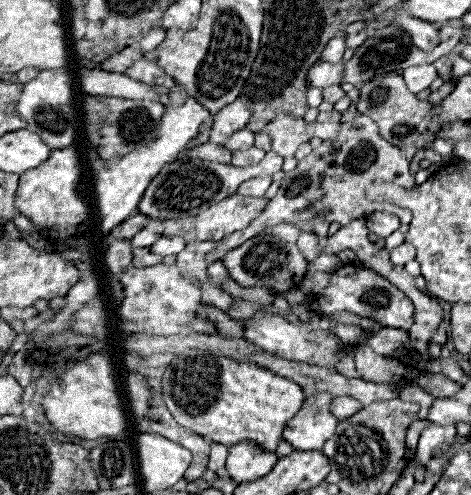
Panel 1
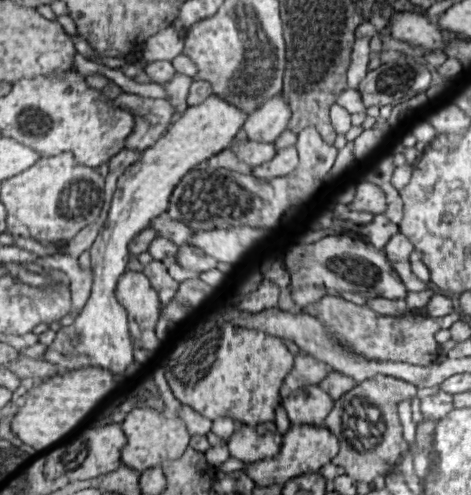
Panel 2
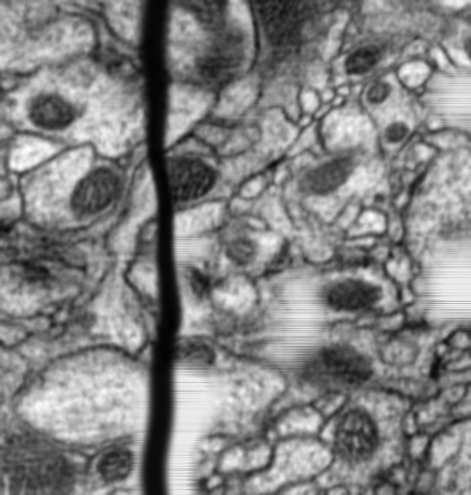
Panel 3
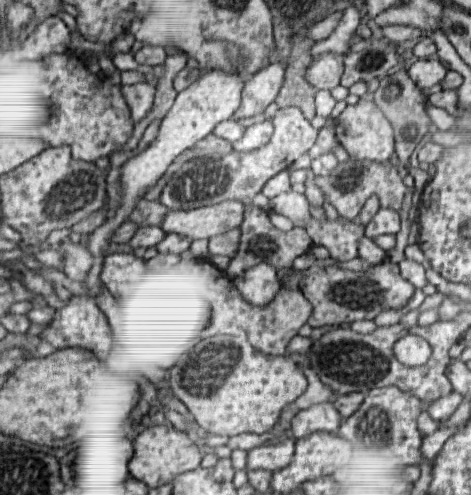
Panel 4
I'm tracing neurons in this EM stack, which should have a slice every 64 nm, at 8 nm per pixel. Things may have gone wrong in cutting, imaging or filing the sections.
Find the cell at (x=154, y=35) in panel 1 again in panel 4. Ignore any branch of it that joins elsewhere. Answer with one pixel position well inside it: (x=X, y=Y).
(x=151, y=30)

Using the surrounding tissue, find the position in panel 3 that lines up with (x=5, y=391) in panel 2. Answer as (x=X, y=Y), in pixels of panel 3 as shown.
(x=17, y=377)

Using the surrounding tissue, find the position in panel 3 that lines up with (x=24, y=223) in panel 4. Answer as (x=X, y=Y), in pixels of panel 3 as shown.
(x=47, y=222)

